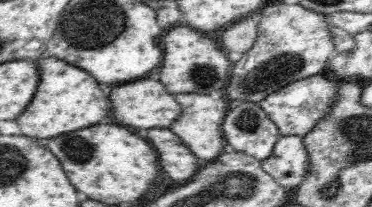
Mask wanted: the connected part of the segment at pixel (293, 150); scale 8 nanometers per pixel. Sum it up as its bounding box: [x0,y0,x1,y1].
[261,136,307,191]

